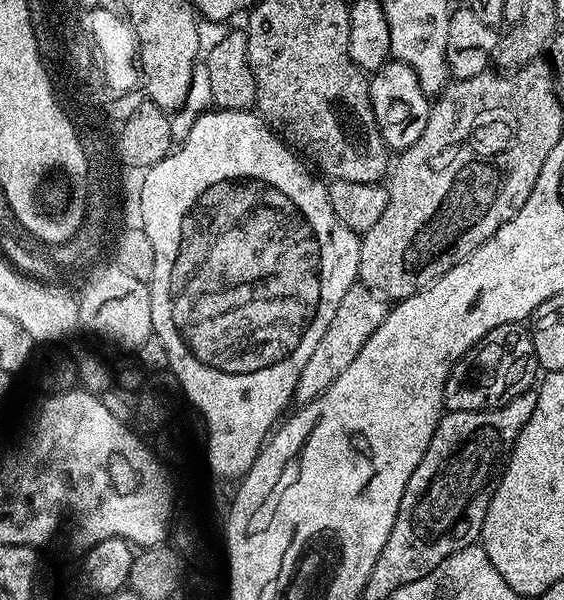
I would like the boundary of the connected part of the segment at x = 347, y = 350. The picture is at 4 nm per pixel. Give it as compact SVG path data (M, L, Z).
M359 282L352 284L350 290L346 290L342 302L338 302L338 310L326 334L322 334L318 346L314 346L314 354L310 354L310 362L306 362L306 366L302 368L294 397L297 405L303 406L319 398L338 378L338 374L342 374L342 370L346 370L346 366L350 366L350 362L358 358L358 350L362 350L370 334L374 334L374 330L382 326L386 315L383 303L385 304L385 301L377 293Z

